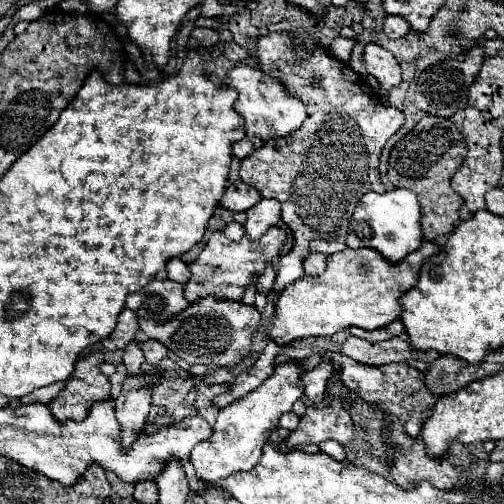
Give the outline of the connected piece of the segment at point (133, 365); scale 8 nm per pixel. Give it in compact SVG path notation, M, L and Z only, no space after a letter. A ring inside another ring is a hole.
M132 341L126 351L124 351L124 365L126 365L126 375L138 375L140 373L140 365L144 361L144 355L140 353L140 347Z

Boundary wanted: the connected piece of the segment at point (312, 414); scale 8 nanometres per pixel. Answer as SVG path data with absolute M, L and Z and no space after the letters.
M340 375L330 379L330 405L328 407L308 407L306 415L300 417L300 425L288 437L288 447L298 447L302 443L322 443L334 439L346 445L354 439L354 425L348 411L340 405L342 381Z

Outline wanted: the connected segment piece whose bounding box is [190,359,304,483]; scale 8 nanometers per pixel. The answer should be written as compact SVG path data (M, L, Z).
M296 359L276 365L274 373L256 391L250 391L248 395L244 395L242 399L234 401L218 413L212 437L208 441L198 443L190 455L200 479L216 483L218 479L228 477L234 471L248 471L260 461L262 447L270 431L278 427L280 415L284 411L292 411L294 401L298 401L304 395L304 385L300 379L302 373L304 369L296 363Z

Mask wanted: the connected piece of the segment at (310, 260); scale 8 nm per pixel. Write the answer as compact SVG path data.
M310 253L306 259L304 259L304 271L310 273L310 275L318 275L326 269L326 255L322 253Z

